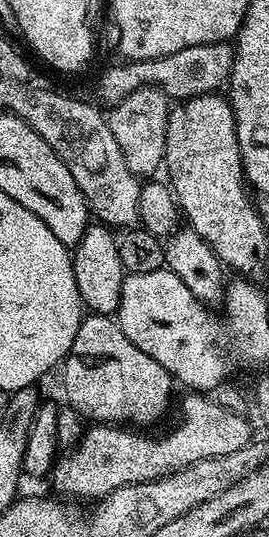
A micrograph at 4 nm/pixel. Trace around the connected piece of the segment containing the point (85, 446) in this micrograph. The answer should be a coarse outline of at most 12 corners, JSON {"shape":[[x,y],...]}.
{"shape":[[188,394],[165,436],[93,423],[57,459],[95,502],[253,443],[238,412]]}

